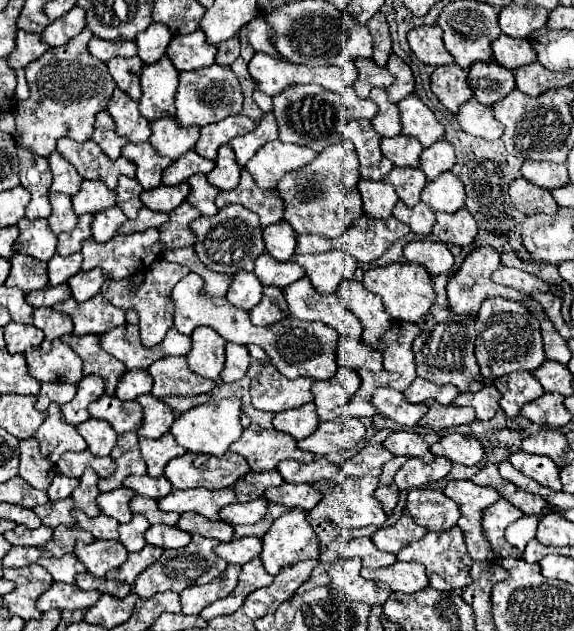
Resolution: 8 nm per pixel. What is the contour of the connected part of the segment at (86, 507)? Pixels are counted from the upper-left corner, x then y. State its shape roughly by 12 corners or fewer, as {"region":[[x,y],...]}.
{"region":[[93,468],[81,476],[73,490],[75,508],[99,516],[97,480]]}

